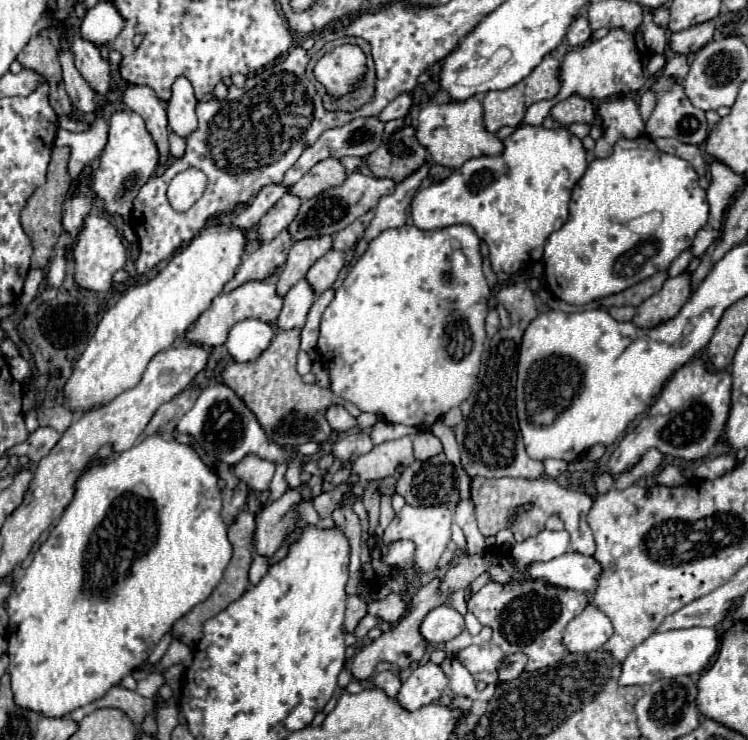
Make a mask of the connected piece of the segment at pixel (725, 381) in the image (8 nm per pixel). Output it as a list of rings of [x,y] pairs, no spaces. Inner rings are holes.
[[[701,361],[683,365],[669,385],[661,391],[657,401],[649,407],[641,423],[627,433],[613,449],[609,459],[597,469],[597,475],[619,475],[633,467],[649,449],[659,449],[663,455],[697,461],[723,437],[731,409],[731,375],[727,371],[711,373]]]

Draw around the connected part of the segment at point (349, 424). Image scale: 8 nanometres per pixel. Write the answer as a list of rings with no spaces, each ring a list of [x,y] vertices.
[[[331,405],[331,409],[327,411],[327,421],[335,431],[341,431],[341,433],[347,433],[357,427],[357,419],[349,417],[349,413],[339,405]]]

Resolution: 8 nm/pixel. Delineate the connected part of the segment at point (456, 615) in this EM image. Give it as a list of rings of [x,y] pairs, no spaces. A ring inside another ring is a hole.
[[[439,605],[421,623],[421,635],[431,645],[441,645],[457,637],[461,631],[465,631],[465,619],[463,615],[453,609],[451,605]]]

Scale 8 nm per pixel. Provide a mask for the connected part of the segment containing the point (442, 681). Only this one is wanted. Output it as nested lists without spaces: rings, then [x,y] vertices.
[[[427,661],[409,675],[397,699],[407,711],[417,711],[419,707],[439,699],[445,693],[445,689],[447,689],[447,675],[443,673],[441,665]]]

